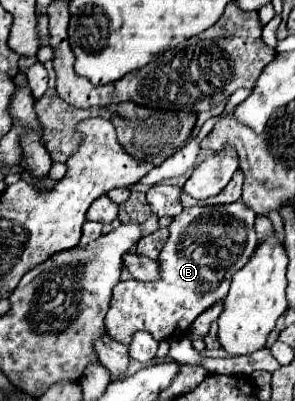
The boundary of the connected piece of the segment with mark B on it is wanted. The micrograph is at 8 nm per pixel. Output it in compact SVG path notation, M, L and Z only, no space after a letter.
M231 202L231 204L221 204L221 206L195 206L195 208L185 208L179 216L173 218L169 226L169 238L163 246L163 252L159 256L159 266L161 266L161 278L157 282L139 282L139 280L125 280L119 282L113 288L113 298L111 298L111 308L107 312L107 330L109 334L123 342L131 342L131 334L137 330L147 330L157 342L159 340L169 340L169 338L181 338L187 334L187 328L191 322L209 306L215 302L223 300L229 292L229 282L231 276L247 264L251 258L255 246L257 246L257 234L253 228L255 212L249 206L243 206L243 202Z

